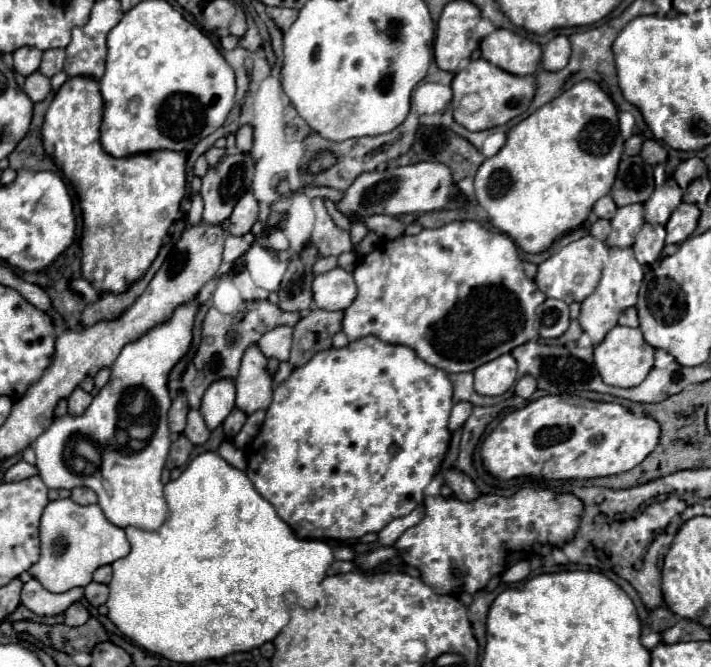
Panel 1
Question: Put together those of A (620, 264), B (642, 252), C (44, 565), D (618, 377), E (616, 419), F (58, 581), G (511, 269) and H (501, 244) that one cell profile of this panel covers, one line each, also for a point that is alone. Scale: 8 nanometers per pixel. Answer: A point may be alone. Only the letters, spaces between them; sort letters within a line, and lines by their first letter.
A
B
C F
D
E
G H

